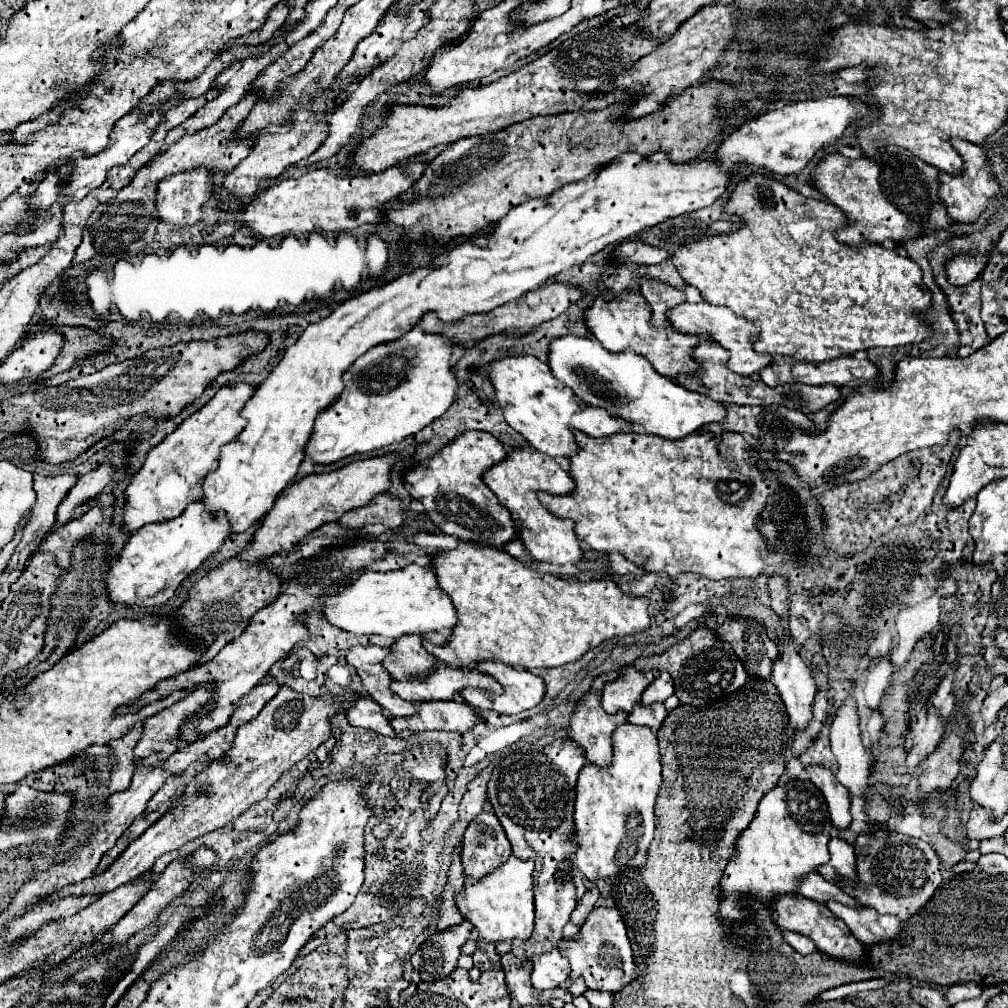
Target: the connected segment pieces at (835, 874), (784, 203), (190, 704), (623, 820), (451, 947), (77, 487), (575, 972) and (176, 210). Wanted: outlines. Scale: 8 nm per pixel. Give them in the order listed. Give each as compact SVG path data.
M833 837L829 843L829 855L831 855L831 859L827 863L823 863L823 867L819 867L819 873L827 881L835 883L835 879L849 879L849 881L857 879L855 853L847 841Z
M751 173L735 185L723 211L737 215L741 227L733 233L701 235L679 245L673 265L685 283L699 289L707 303L729 307L735 315L747 317L747 321L759 327L753 343L757 353L821 363L871 347L921 343L931 335L931 329L919 319L919 313L931 305L931 295L921 285L923 273L919 265L877 243L847 247L835 241L835 233L845 225L845 215L829 201L803 197L769 175Z
M201 687L199 691L187 693L181 701L159 711L157 715L147 717L143 721L141 739L133 751L133 765L139 767L141 761L153 753L159 755L157 763L173 755L177 751L177 733L183 721L189 715L193 715L197 709L201 709L209 699L211 699L211 691L207 687Z
M623 723L613 731L613 761L609 769L595 767L585 763L577 781L577 799L575 799L575 839L579 843L577 853L571 857L573 865L589 879L611 877L625 869L643 867L647 859L647 849L655 831L655 799L661 787L661 755L657 745L657 735L649 727L637 727Z
M463 919L455 927L429 935L411 955L411 965L419 977L429 983L445 979L455 969L457 957L461 955L461 945L469 939L471 931L471 923Z
M103 463L89 475L79 477L79 481L73 485L73 489L67 493L67 497L63 499L63 503L57 509L55 527L69 523L73 519L75 511L79 511L79 507L83 507L89 499L93 499L103 487L107 487L111 483L113 475L115 475L115 467L111 463Z
M595 907L587 915L579 933L571 939L563 939L559 943L559 949L569 959L571 979L577 979L581 975L589 989L619 991L621 987L629 985L635 979L635 961L631 943L627 937L625 923L615 907Z
M195 167L177 175L163 177L157 185L157 209L165 223L189 227L203 217L203 203L211 195L211 173L207 167Z

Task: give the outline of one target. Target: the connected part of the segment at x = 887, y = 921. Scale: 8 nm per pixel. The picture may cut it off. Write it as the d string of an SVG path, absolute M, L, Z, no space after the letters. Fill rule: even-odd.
M837 901L825 903L851 929L861 943L879 943L901 933L901 921L895 915L881 915L871 907L849 907Z

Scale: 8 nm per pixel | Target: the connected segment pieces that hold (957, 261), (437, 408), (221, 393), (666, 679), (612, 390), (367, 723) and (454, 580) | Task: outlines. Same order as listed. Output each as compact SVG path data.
M971 253L955 255L953 259L949 259L945 263L947 281L955 287L965 287L983 273L987 261L989 261L989 253L985 253L985 255L971 255Z
M415 325L397 341L371 347L345 373L345 389L337 403L315 419L315 431L307 441L305 459L331 465L349 455L371 453L415 435L455 401L457 381L449 365L453 343L441 335L423 335Z
M247 383L221 387L205 407L187 417L171 435L147 453L145 463L125 489L123 529L127 533L133 533L147 523L175 519L189 503L203 499L203 479L217 469L219 449L245 429L245 419L239 413L253 393L255 387Z
M663 671L641 695L643 705L653 705L653 703L663 703L667 697L675 693L675 686L671 675Z
M563 335L549 343L547 365L551 373L567 383L583 403L601 407L631 425L641 425L649 435L663 439L683 439L695 433L701 425L725 417L725 407L709 397L687 391L671 379L659 375L643 355L635 351L611 353L595 337Z
M357 695L353 701L353 707L345 709L345 717L355 727L363 727L363 729L371 729L379 735L395 737L395 731L393 731L389 719L383 715L381 707L371 697Z
M459 541L451 551L437 551L431 559L431 565L437 573L439 587L451 597L457 623L453 635L445 645L433 645L425 641L423 647L437 659L455 665L467 665L477 661L495 661L505 663L515 669L537 669L537 667L559 667L577 661L583 653L597 647L605 639L615 635L639 633L649 627L649 599L635 597L621 591L611 579L593 579L593 581L567 581L551 573L539 573L529 565L513 559L503 549L483 547L475 543Z

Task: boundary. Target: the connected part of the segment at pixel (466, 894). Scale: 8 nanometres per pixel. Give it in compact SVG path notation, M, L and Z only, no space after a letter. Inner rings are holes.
M511 855L507 863L497 867L495 871L487 873L483 879L475 881L465 877L463 893L457 895L457 907L461 915L471 921L477 929L477 935L487 941L513 941L521 939L527 941L533 933L533 919L535 919L535 905L533 905L533 861L521 861L519 857Z

